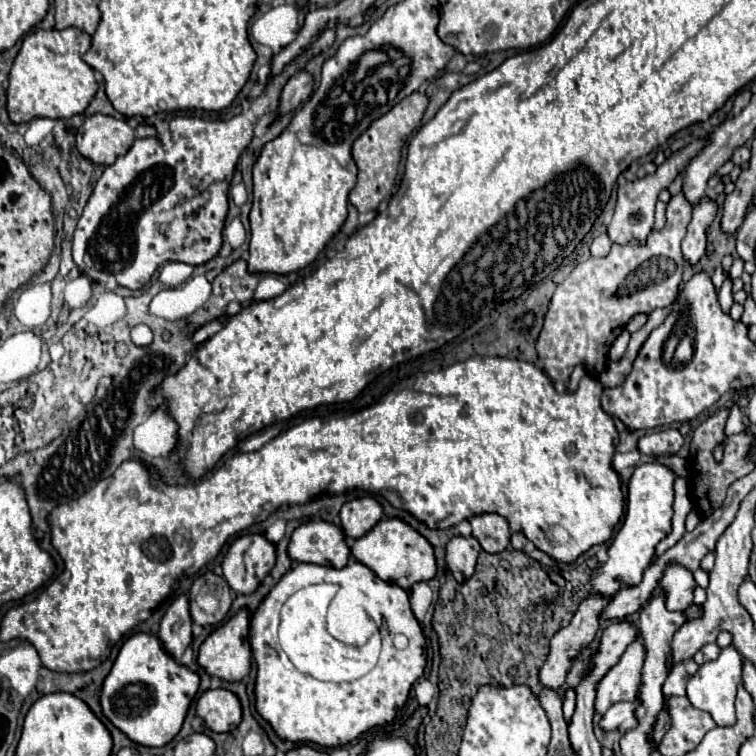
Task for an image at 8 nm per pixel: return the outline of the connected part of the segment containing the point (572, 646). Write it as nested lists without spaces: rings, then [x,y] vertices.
[[[588,596],[580,604],[580,610],[574,614],[572,622],[552,636],[548,660],[540,670],[542,686],[560,690],[568,670],[572,668],[570,656],[574,656],[574,652],[582,652],[582,648],[586,648],[594,640],[600,628],[598,614],[604,606],[606,600],[598,600],[598,596]]]

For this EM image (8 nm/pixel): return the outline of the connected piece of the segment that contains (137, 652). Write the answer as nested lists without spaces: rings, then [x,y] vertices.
[[[134,634],[122,648],[100,692],[102,714],[132,742],[140,746],[166,746],[182,728],[188,706],[198,690],[200,678],[186,666],[178,664],[158,644],[156,636]]]

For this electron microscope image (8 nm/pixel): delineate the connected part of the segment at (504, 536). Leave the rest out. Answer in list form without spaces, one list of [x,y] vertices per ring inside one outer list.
[[[480,514],[470,518],[472,536],[486,552],[502,552],[510,544],[508,522],[500,514]]]

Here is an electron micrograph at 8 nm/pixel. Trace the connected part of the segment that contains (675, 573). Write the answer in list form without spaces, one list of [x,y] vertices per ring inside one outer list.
[[[672,564],[660,580],[660,592],[664,594],[664,604],[672,612],[688,610],[688,606],[692,604],[694,588],[696,582],[692,572],[688,572],[678,564]]]

